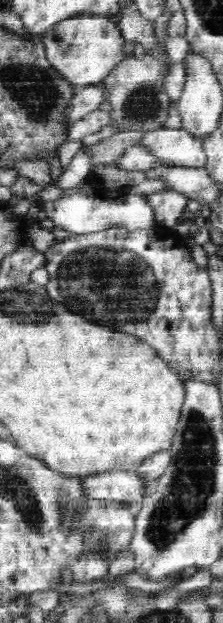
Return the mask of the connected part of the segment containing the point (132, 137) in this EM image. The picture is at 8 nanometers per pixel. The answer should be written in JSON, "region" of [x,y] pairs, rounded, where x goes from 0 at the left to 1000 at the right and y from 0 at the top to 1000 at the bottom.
{"region":[[[547,210],[386,239],[408,242],[413,262],[498,263],[538,255],[574,236],[623,233],[646,220],[650,213],[637,210]]]}

